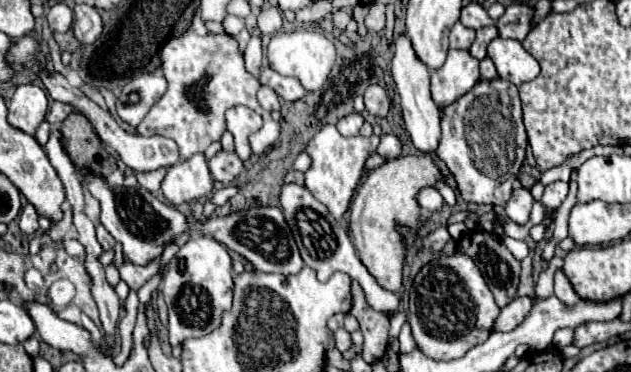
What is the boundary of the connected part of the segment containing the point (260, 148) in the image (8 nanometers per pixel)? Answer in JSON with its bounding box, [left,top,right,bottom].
[137,29,279,159]

